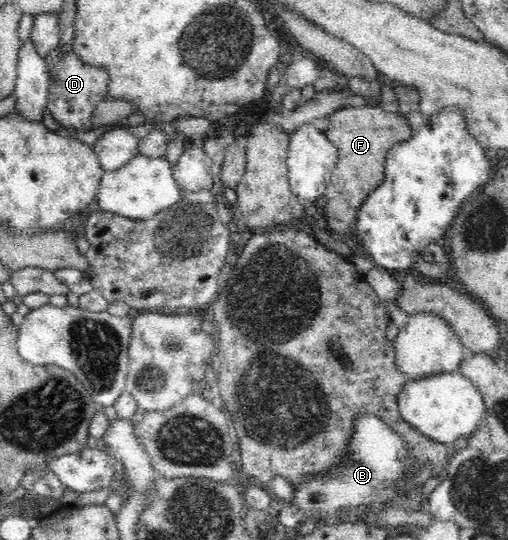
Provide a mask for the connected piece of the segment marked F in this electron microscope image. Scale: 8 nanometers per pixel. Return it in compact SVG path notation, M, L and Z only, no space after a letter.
M366 104L361 107L343 106L327 116L329 124L325 130L325 136L337 147L338 160L333 171L331 180L328 182L323 196L316 202L320 212L326 218L328 232L337 232L342 235L342 239L348 236L355 236L357 225L357 212L365 204L367 196L384 181L385 158L395 144L409 140L413 136L414 126L399 112L388 112L383 106L370 106Z

